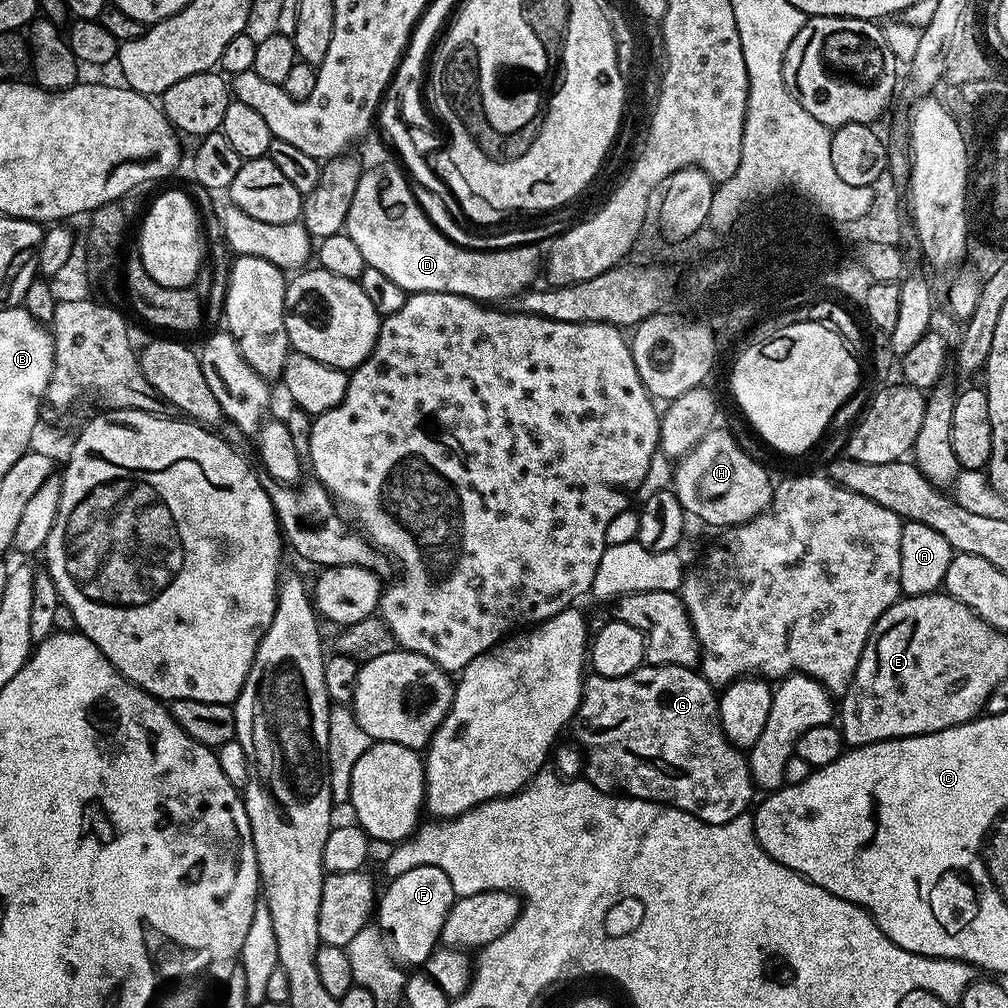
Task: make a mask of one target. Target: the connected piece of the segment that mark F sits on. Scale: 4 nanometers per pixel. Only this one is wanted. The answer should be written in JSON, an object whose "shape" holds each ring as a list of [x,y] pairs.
{"shape":[[[413,863],[405,872],[400,872],[388,884],[388,889],[378,896],[374,920],[383,932],[392,955],[401,965],[419,966],[432,957],[441,943],[442,926],[446,914],[458,899],[450,878],[438,866]]]}

